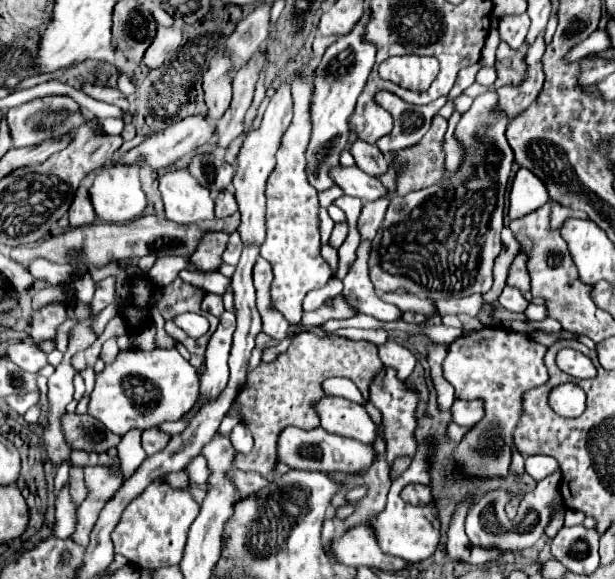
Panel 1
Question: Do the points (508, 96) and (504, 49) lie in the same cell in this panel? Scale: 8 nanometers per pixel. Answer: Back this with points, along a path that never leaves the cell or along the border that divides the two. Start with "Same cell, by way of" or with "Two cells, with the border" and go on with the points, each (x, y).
Two cells, with the border (496, 90), (507, 85), (519, 86), (526, 81), (528, 64), (525, 61), (525, 47)

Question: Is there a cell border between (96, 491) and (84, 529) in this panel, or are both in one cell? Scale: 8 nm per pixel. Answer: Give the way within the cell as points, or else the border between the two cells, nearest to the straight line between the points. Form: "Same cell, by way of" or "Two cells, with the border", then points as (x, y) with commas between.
Same cell, by way of (86, 510)

